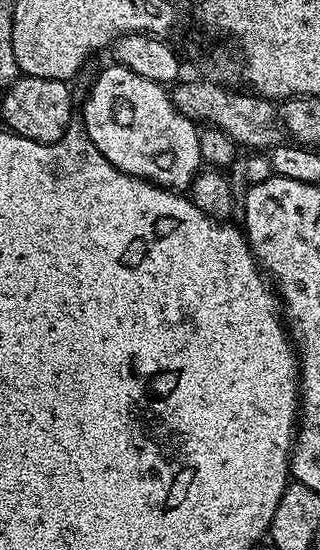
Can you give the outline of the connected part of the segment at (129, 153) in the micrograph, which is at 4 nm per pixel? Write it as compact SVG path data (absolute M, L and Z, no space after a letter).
M111 64L111 68L104 69L95 78L86 105L83 108L81 105L81 127L86 137L93 142L96 150L100 150L100 154L104 154L104 158L108 158L108 162L112 162L114 168L141 180L149 180L151 184L158 184L162 188L189 189L194 175L203 167L198 137L199 125L176 110L171 93L163 85L148 78L140 78L140 74L132 74L132 70L128 70L122 64Z

